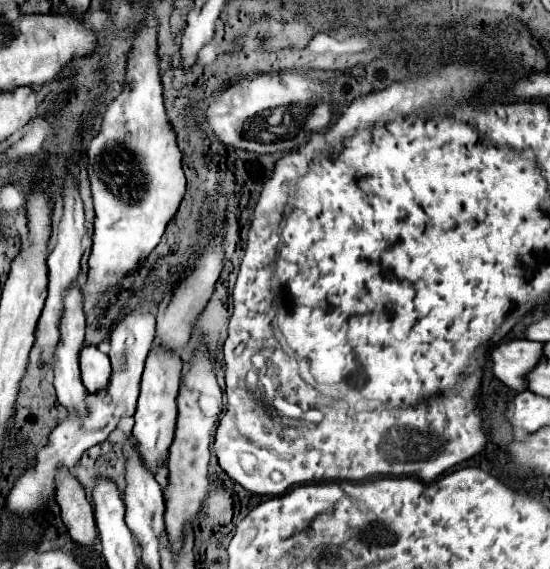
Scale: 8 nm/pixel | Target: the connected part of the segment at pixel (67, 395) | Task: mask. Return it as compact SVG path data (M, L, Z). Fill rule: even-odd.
M75 279L63 297L63 311L61 311L61 325L59 325L61 339L57 343L55 355L53 355L53 373L55 373L55 391L61 405L65 405L69 411L77 411L79 415L85 413L83 399L87 395L85 385L81 383L81 371L79 371L79 351L83 347L85 337L85 313L83 313L83 297L81 297L81 283Z

